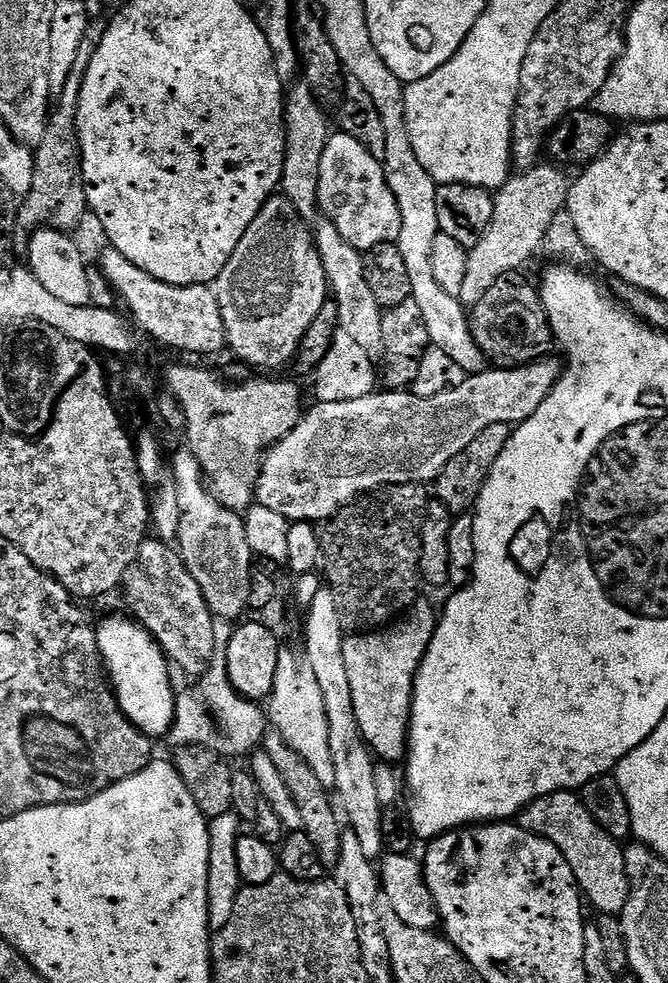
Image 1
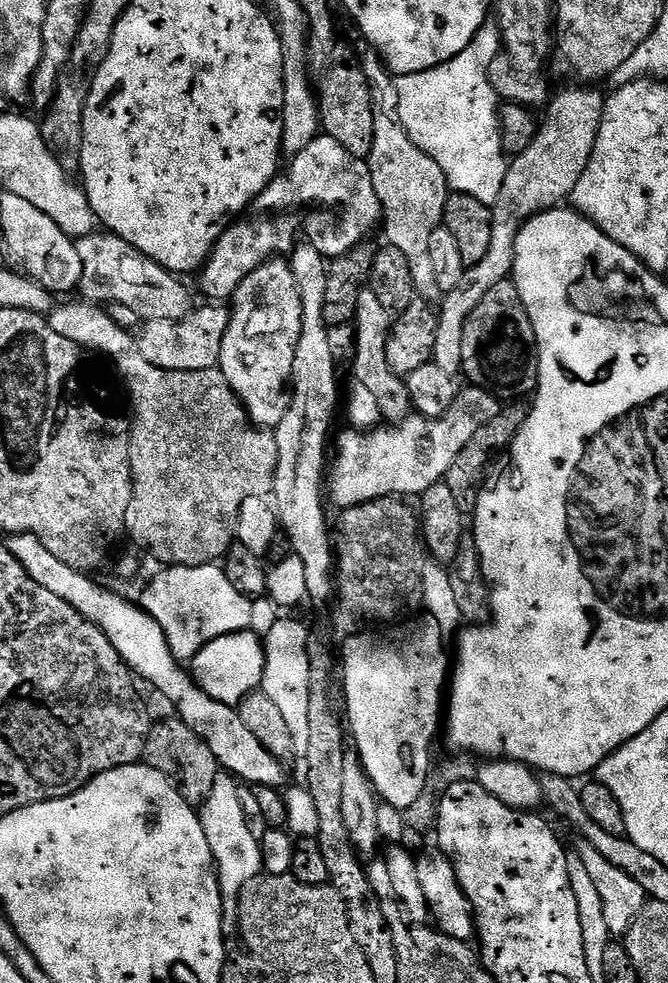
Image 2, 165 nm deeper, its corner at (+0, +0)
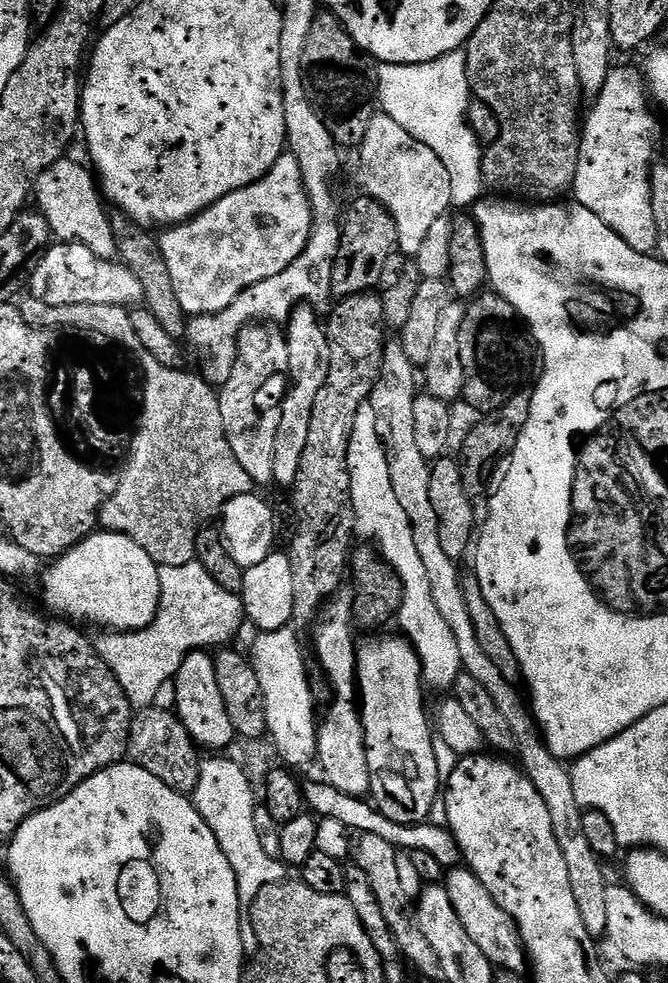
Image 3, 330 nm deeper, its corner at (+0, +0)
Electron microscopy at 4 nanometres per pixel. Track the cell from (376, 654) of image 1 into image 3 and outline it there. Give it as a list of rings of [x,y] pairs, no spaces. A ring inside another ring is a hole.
[[[384,634],[369,635],[372,636],[369,640],[361,639],[356,650],[358,700],[362,705],[360,721],[364,724],[366,762],[370,762],[370,796],[386,818],[399,824],[422,824],[428,820],[430,810],[438,803],[442,792],[438,758],[434,754],[434,728],[430,723],[430,712],[424,709],[424,675],[411,642],[400,634],[380,635]]]

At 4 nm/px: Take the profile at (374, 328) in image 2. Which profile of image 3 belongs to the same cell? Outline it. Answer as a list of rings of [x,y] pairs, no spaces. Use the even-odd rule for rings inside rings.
[[[388,342],[384,345],[384,370],[372,391],[370,411],[374,418],[374,426],[378,426],[378,438],[384,447],[386,462],[390,466],[390,486],[394,486],[394,494],[406,518],[410,518],[410,526],[414,530],[414,540],[418,545],[418,554],[422,554],[422,562],[426,565],[426,576],[430,578],[430,590],[434,604],[438,606],[438,614],[446,618],[446,626],[458,641],[458,654],[462,654],[462,669],[470,678],[476,681],[494,698],[498,711],[506,718],[514,738],[518,738],[518,759],[522,771],[534,782],[538,794],[542,794],[542,802],[546,802],[546,810],[550,810],[550,822],[554,830],[554,838],[558,838],[558,850],[562,850],[562,858],[566,858],[566,870],[570,874],[570,886],[574,890],[574,902],[582,917],[586,930],[594,938],[603,937],[606,933],[607,907],[606,890],[610,883],[609,877],[604,877],[605,866],[602,859],[590,846],[582,828],[584,812],[578,806],[578,798],[574,798],[574,782],[571,771],[565,761],[560,760],[548,748],[536,717],[529,705],[520,697],[517,685],[513,681],[502,678],[498,666],[486,658],[482,645],[478,643],[478,633],[474,630],[474,621],[470,618],[470,609],[466,606],[464,597],[464,581],[459,572],[457,561],[446,554],[442,547],[442,534],[438,534],[438,514],[434,514],[434,506],[430,503],[430,474],[432,464],[418,451],[416,435],[414,435],[414,402],[418,395],[416,389],[417,365],[406,358],[406,350],[398,342]]]

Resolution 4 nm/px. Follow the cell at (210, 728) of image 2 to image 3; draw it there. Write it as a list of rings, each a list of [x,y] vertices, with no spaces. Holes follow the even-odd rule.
[[[327,782],[319,783],[304,784],[304,803],[317,817],[334,818],[336,821],[342,822],[342,826],[346,826],[349,833],[352,834],[378,834],[378,838],[386,838],[386,842],[393,844],[397,850],[409,852],[426,850],[426,854],[434,854],[434,858],[438,858],[438,862],[442,862],[445,870],[451,870],[461,863],[460,847],[457,846],[455,838],[447,828],[439,828],[431,822],[399,824],[383,816],[375,803],[358,796],[342,794],[342,790],[330,786]]]

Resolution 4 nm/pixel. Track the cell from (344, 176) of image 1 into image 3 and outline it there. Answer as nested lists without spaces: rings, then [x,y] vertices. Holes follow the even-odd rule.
[[[285,154],[274,162],[272,169],[250,186],[234,190],[214,206],[187,220],[159,233],[160,249],[170,266],[170,279],[174,281],[174,294],[182,302],[182,310],[189,317],[214,316],[226,310],[242,290],[282,274],[304,253],[312,234],[312,207],[304,189],[302,170],[295,156]]]

